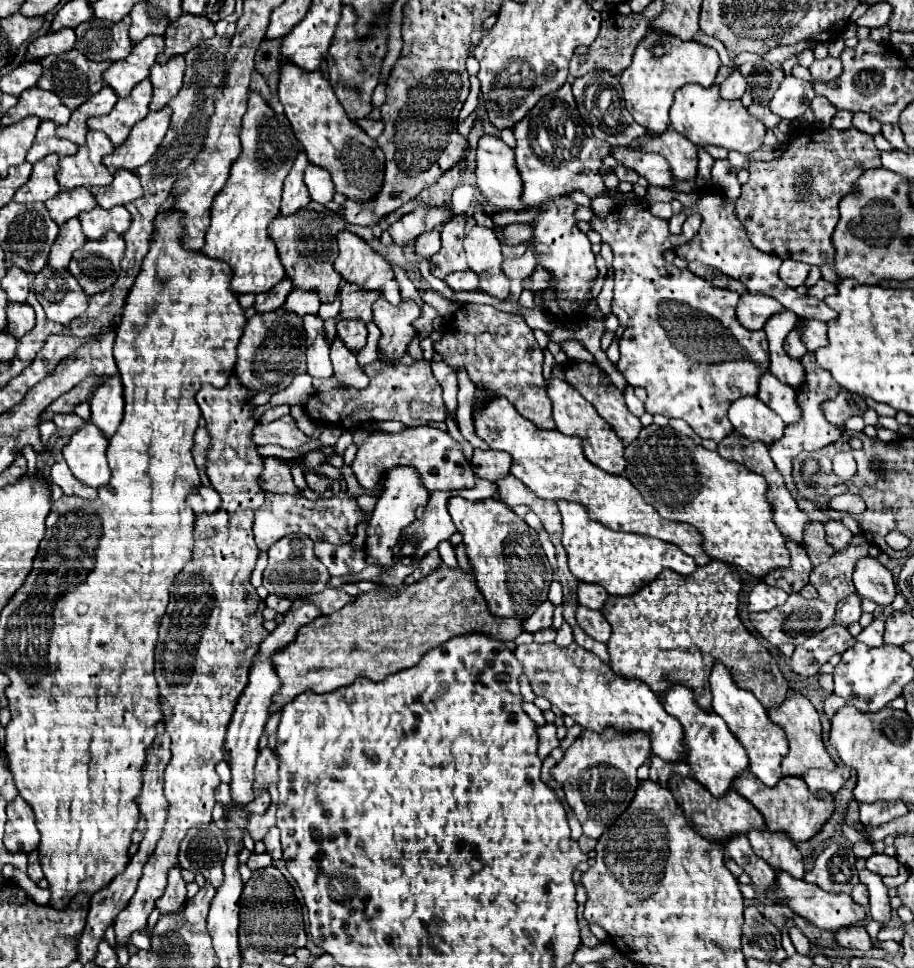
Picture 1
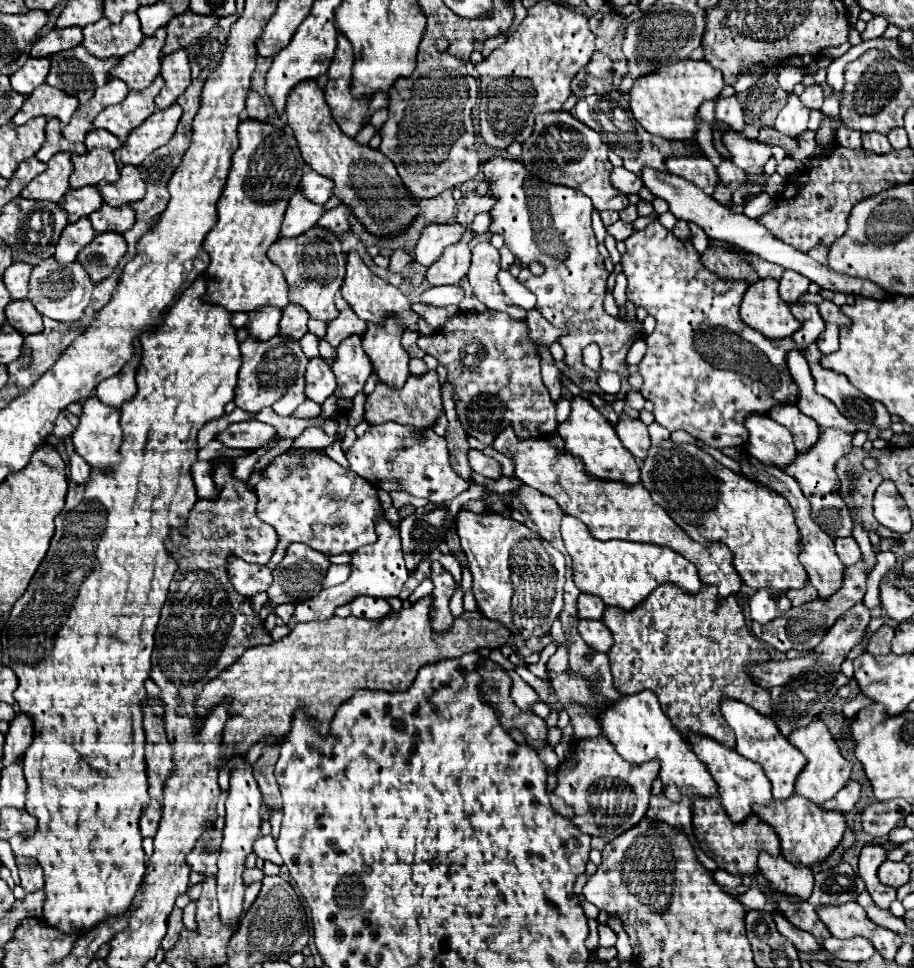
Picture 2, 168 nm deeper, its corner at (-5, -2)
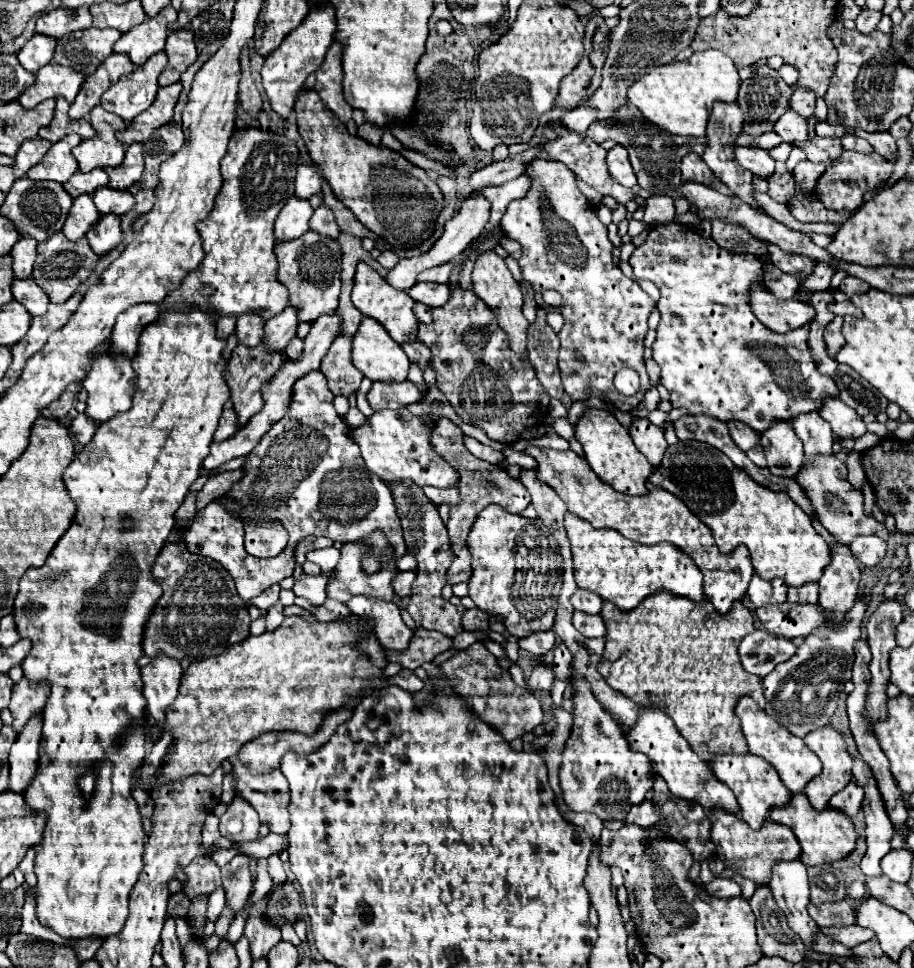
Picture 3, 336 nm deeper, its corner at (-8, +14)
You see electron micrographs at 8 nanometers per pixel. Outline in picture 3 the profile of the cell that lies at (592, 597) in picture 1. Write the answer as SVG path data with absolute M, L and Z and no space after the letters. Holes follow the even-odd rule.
M576 590L570 598L574 610L578 612L586 612L586 614L598 614L600 608L602 608L602 600L594 594L594 592L588 592L588 590Z

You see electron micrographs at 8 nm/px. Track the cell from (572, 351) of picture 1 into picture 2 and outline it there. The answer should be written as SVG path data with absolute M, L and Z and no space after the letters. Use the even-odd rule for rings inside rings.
M495 156L491 160L487 160L483 164L483 176L489 182L489 192L495 198L495 206L489 210L491 216L491 226L489 232L493 234L501 234L505 238L505 246L515 254L517 260L521 260L521 274L519 274L519 282L529 288L535 298L537 298L537 310L557 328L567 328L569 334L563 334L559 338L559 344L565 348L565 362L571 366L569 372L565 374L569 380L573 380L581 390L585 392L597 392L601 398L605 400L617 400L621 398L621 392L617 396L605 394L599 386L597 386L597 374L589 374L589 376L577 376L577 374L585 374L585 372L577 372L577 368L581 368L581 350L595 342L601 348L601 368L603 370L613 370L621 376L621 388L629 388L627 382L627 370L625 370L625 356L627 350L631 346L631 342L635 338L641 336L641 324L637 320L633 320L631 324L627 324L623 318L611 318L605 310L603 310L603 298L605 298L605 286L607 286L607 276L609 272L603 266L603 258L597 250L597 240L591 228L591 212L593 212L593 204L589 202L589 198L583 192L577 192L573 188L561 188L557 184L545 184L545 182L535 182L531 172L525 170L525 166L519 160L511 160L511 158L501 158ZM531 262L539 262L545 272L541 276L535 276L529 270Z

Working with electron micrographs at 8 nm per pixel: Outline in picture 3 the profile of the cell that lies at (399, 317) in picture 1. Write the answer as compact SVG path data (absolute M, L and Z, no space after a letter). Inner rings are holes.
M364 318L356 336L352 338L352 364L364 374L364 378L372 380L372 382L404 382L408 376L408 358L404 356L404 350L400 348L400 344L392 342L390 336L384 332L384 328L380 328L380 324L376 324L376 320L372 318Z

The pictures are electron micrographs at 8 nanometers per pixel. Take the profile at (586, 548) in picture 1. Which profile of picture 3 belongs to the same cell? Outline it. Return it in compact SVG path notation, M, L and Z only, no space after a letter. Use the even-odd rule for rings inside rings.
M572 512L566 514L564 528L568 532L572 548L574 580L578 588L598 594L602 600L612 602L624 612L634 610L644 598L660 590L684 596L696 604L702 602L702 572L692 564L692 558L684 556L676 546L668 542L642 546L620 536L620 532L616 530L592 528L586 520L582 522Z

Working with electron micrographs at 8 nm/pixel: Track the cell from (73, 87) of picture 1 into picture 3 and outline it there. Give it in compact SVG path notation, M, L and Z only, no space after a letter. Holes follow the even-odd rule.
M90 28L82 36L66 36L58 40L54 62L60 66L70 66L84 76L90 76L98 64L102 64L110 54L120 32L114 28Z

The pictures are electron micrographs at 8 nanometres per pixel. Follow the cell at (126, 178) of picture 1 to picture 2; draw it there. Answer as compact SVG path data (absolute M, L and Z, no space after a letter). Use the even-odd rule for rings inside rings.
M123 166L117 184L99 184L97 190L109 206L119 208L123 204L141 200L141 196L145 196L145 182L135 166Z

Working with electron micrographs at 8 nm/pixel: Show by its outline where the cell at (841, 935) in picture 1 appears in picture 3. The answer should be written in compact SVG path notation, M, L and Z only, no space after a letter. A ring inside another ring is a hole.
M852 924L852 926L848 926L848 928L826 930L826 934L828 934L832 940L836 940L836 942L848 946L848 948L854 948L854 946L858 946L858 944L874 938L874 932L868 932L868 930L864 930L864 928L856 926L856 924Z

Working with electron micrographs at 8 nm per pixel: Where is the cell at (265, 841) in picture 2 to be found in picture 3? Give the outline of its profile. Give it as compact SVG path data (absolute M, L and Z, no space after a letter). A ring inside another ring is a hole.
M238 796L220 816L220 834L232 842L256 840L258 828L260 828L260 820L256 816L256 810Z

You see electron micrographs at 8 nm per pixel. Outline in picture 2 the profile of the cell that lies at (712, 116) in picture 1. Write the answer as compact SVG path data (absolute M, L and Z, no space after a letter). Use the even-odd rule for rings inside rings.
M715 120L713 126L723 132L721 140L727 146L727 150L731 152L735 166L739 166L745 172L753 172L753 174L763 170L763 164L771 158L771 146L769 144L745 138L743 132L735 132L733 128L729 128L721 120Z

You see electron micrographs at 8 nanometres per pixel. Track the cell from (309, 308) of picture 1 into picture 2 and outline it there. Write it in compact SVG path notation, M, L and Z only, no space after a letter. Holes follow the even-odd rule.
M287 304L279 324L279 332L285 332L287 336L297 336L299 340L307 334L309 318L309 312L305 312L305 308L301 308L299 304Z

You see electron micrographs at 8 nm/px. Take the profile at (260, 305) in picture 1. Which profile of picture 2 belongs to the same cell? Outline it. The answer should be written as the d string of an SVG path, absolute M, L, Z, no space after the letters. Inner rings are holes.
M265 306L249 312L249 334L257 340L269 340L279 332L281 310L277 306Z

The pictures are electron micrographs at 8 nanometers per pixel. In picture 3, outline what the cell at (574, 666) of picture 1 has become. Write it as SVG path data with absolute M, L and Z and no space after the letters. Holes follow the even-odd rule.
M642 708L640 710L640 720L634 728L630 728L630 732L626 734L628 744L634 752L642 752L648 756L652 772L662 776L668 784L668 790L672 796L680 798L680 800L690 800L700 804L704 810L712 810L712 808L722 808L730 814L738 814L738 802L736 796L732 796L732 790L726 788L726 784L720 784L720 780L716 780L712 768L702 762L696 752L692 752L692 748L688 746L688 742L680 736L680 732L676 730L676 726L672 724L672 718L664 712L656 710L648 710Z

